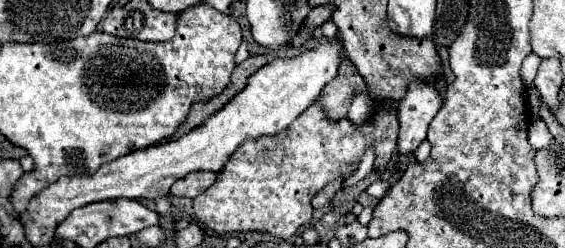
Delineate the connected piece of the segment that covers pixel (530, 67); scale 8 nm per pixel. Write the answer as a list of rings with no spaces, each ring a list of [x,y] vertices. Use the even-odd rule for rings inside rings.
[[[530,53],[524,63],[522,63],[522,81],[526,87],[534,87],[534,77],[536,77],[536,71],[538,71],[538,65],[540,65],[540,57]]]

